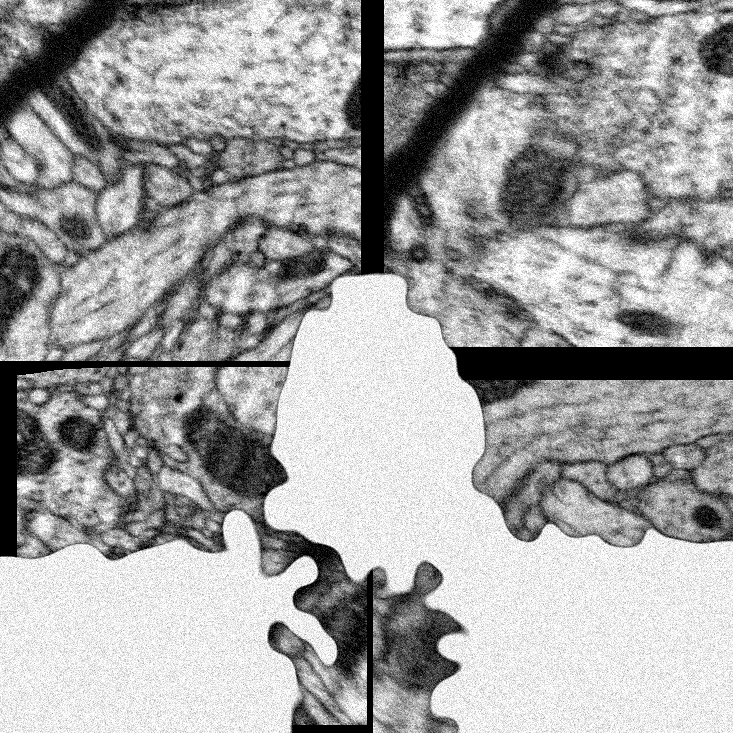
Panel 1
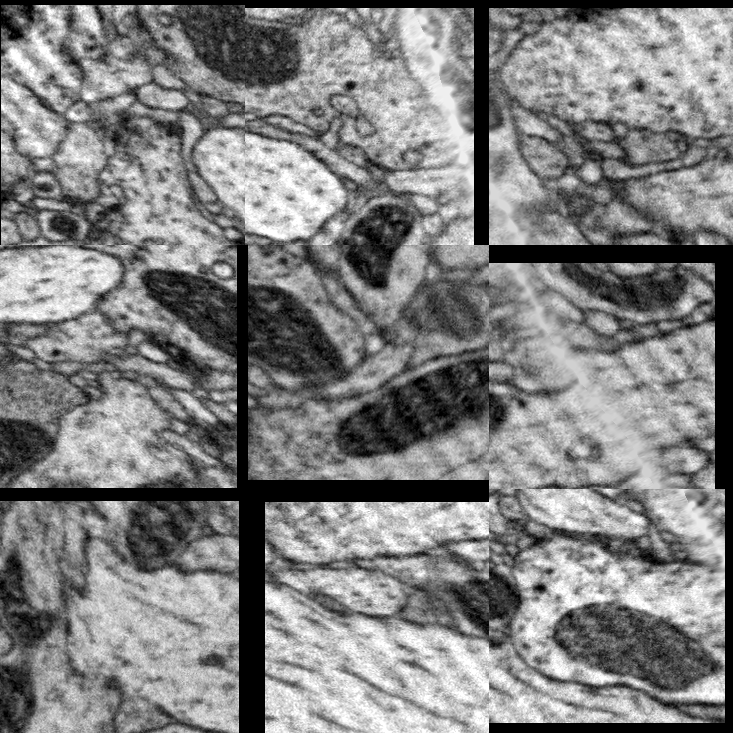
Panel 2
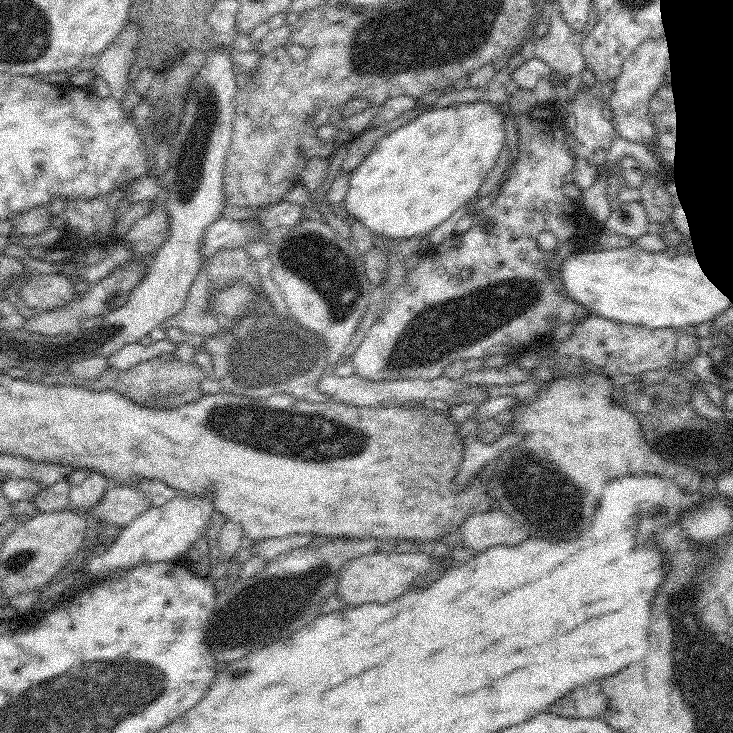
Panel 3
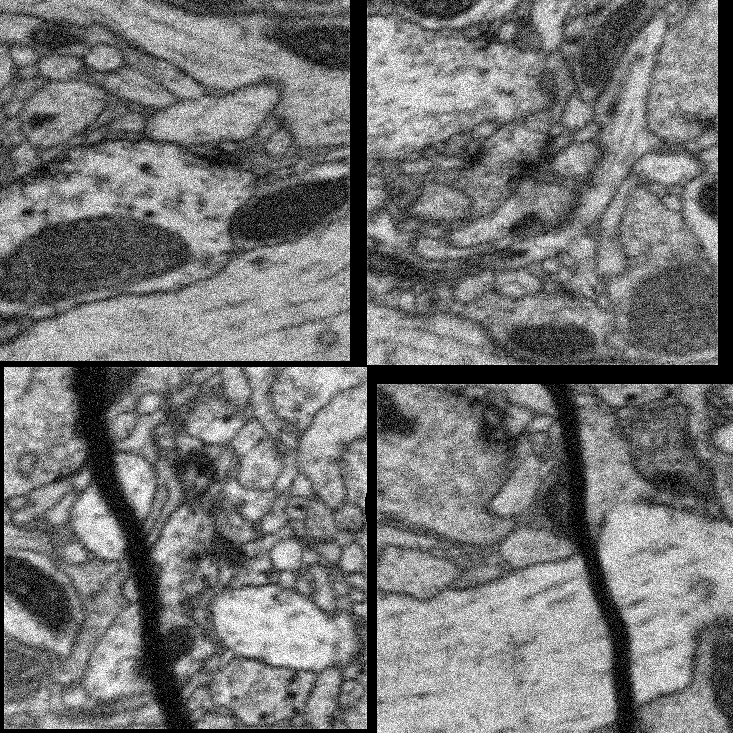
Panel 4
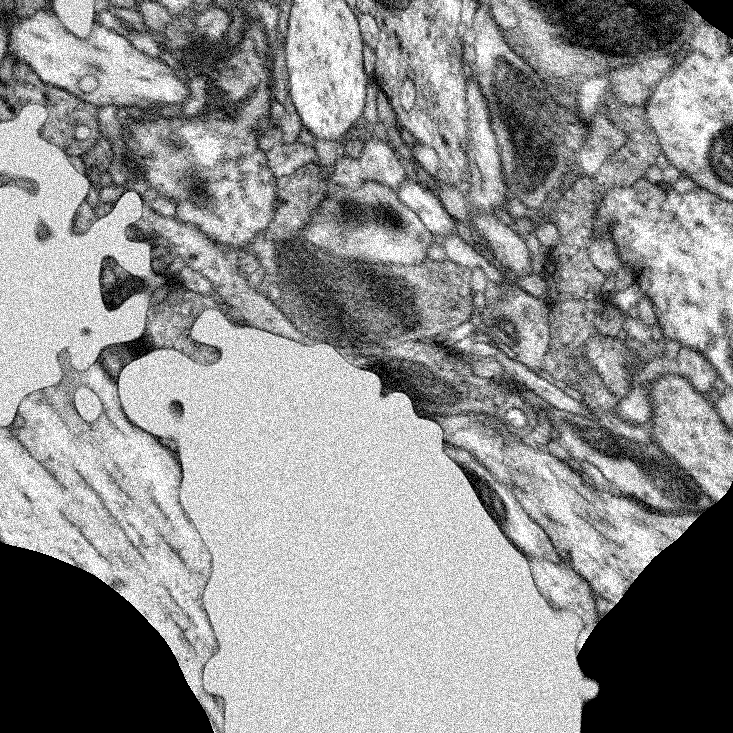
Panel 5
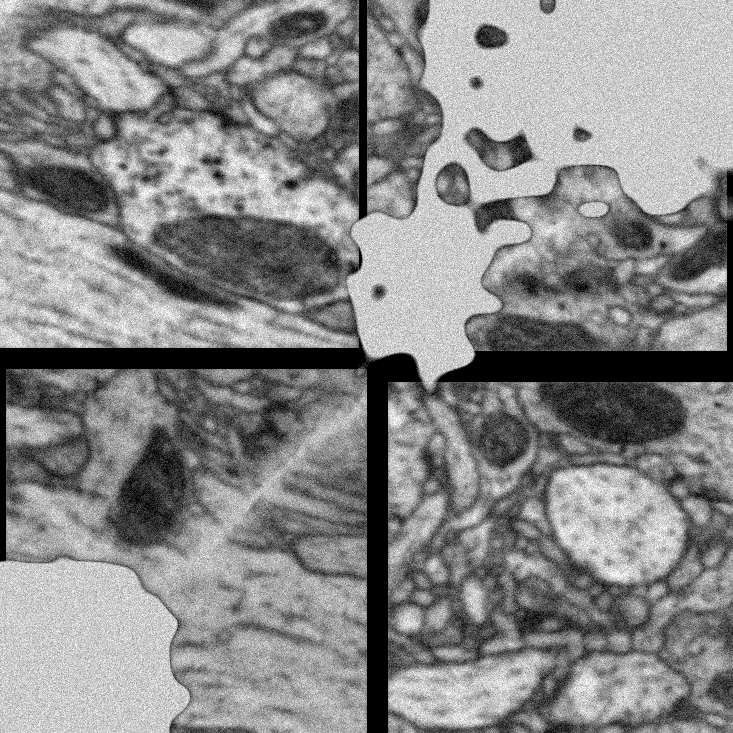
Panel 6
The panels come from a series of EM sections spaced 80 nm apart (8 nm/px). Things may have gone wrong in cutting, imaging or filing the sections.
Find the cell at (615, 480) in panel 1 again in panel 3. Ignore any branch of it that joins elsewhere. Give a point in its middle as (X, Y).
(86, 488)

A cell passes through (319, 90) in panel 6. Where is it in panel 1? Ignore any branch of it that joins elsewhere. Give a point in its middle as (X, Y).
(682, 513)

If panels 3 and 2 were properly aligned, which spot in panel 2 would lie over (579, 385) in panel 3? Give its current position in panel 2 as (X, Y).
(126, 382)

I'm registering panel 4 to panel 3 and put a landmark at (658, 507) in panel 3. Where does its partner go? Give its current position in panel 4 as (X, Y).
(674, 541)

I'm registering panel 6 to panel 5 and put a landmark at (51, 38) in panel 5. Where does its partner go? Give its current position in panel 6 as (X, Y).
(400, 689)

